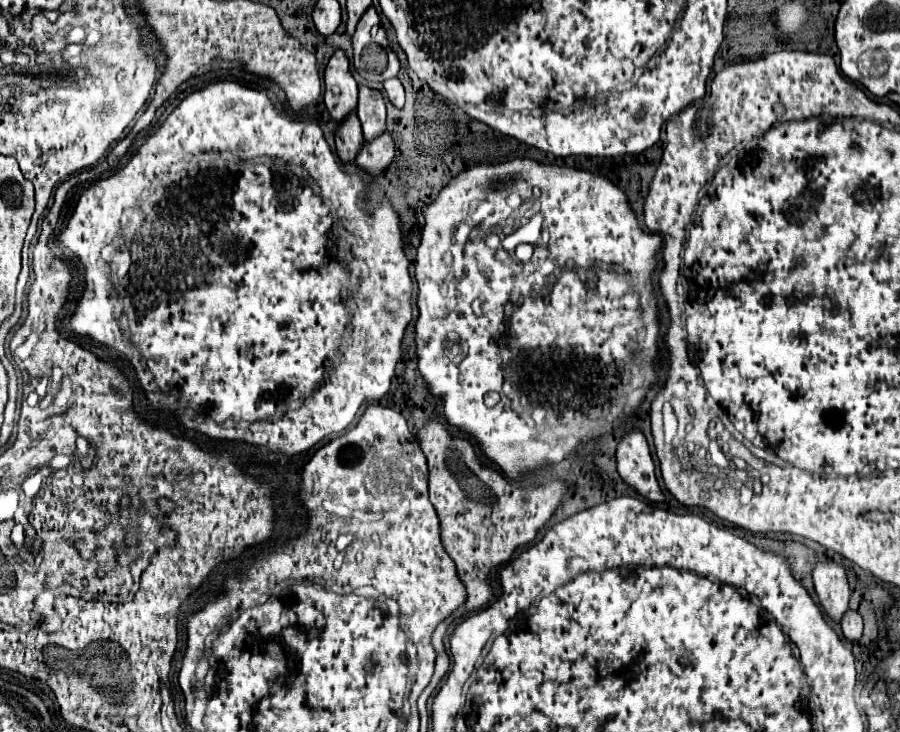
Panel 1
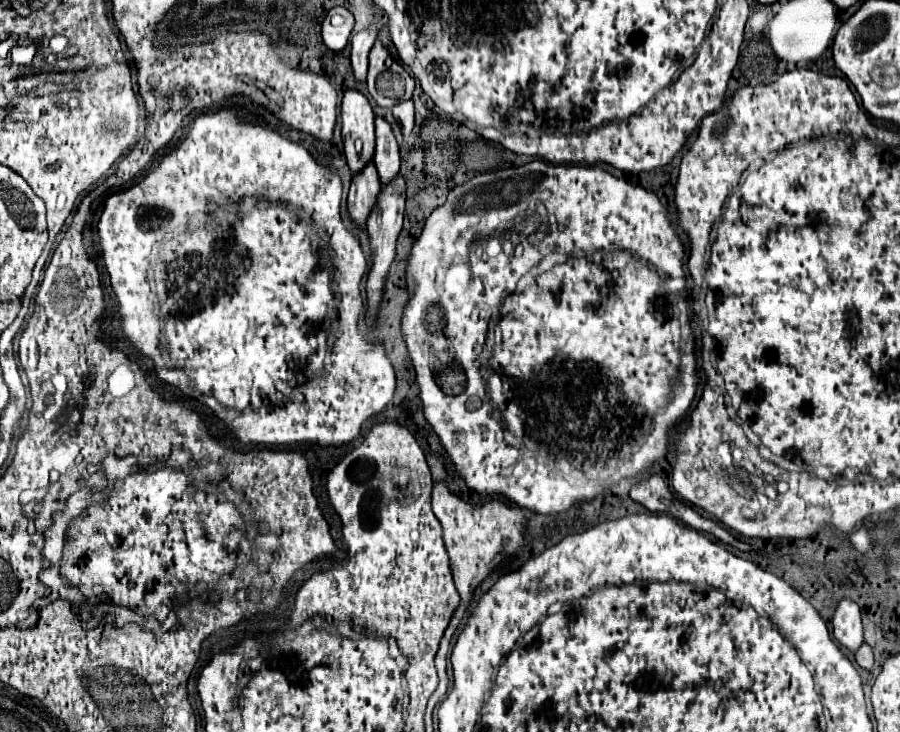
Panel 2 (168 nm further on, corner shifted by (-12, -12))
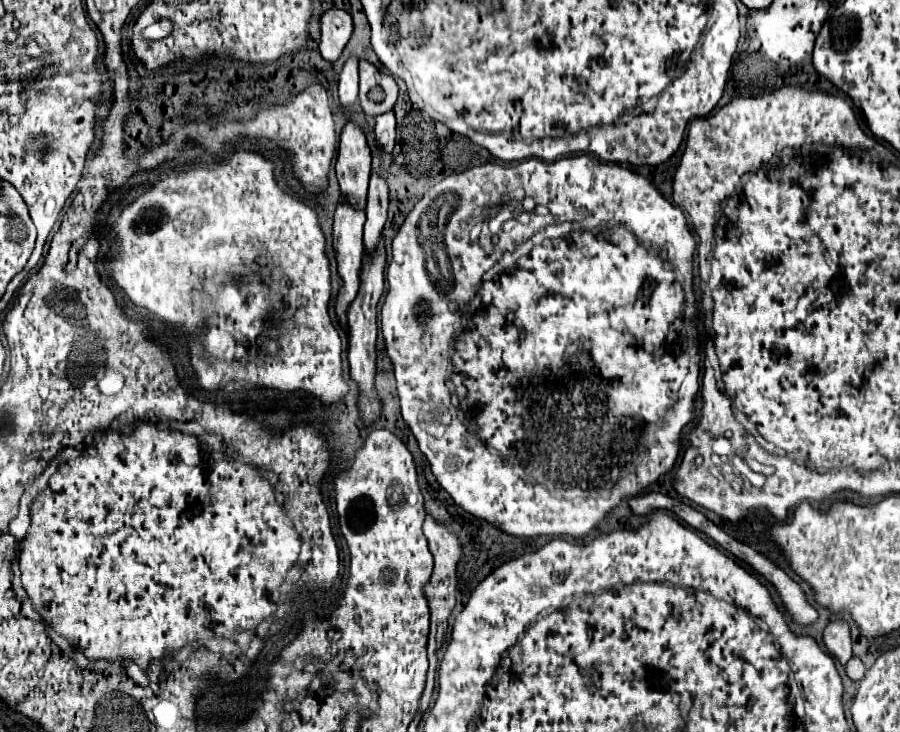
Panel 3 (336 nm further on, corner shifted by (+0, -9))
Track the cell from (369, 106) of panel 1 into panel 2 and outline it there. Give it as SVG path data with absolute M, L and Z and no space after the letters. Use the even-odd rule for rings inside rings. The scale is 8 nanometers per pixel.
M376 117L376 155L374 155L374 165L380 175L380 183L388 185L398 169L400 169L400 151L396 145L396 139L392 135L390 125L386 119Z

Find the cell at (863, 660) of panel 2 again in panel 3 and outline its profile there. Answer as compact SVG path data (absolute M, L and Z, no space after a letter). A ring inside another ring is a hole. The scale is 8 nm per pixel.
M852 656L852 658L848 660L848 664L846 664L846 674L848 674L848 678L854 680L854 682L856 682L856 680L862 680L864 672L866 672L866 668L864 668L862 660L860 660L858 656Z

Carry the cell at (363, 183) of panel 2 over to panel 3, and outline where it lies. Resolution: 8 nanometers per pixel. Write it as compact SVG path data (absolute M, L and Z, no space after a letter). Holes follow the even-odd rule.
M344 198L338 202L334 212L334 248L338 260L338 274L342 278L342 290L338 294L336 312L340 324L346 326L346 310L354 300L360 286L360 266L364 256L362 226L366 222L364 210L352 210Z

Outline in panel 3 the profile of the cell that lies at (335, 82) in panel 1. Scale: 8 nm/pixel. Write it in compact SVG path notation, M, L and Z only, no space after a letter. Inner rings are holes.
M350 120L340 132L336 176L338 176L342 194L354 206L364 208L368 178L370 178L370 148L362 128Z

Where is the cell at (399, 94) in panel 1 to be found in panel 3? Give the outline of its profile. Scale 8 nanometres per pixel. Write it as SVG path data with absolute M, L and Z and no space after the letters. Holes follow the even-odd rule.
M388 112L388 114L380 114L376 118L376 142L386 150L386 152L392 152L394 148L394 140L396 140L396 118L394 118L394 112Z

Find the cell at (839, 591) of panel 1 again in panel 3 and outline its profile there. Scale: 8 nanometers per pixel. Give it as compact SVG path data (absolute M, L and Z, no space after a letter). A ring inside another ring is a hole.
M834 620L824 630L824 644L832 656L840 660L840 664L846 664L852 658L852 640L850 640L850 628L846 620Z

